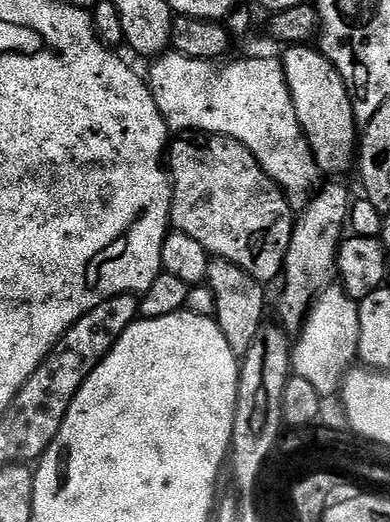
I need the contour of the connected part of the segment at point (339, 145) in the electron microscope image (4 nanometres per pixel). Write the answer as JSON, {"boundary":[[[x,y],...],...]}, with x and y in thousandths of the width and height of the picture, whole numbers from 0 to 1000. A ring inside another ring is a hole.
{"boundary":[[[803,88],[733,90],[728,102],[733,107],[721,107],[718,119],[749,201],[818,330],[892,326],[897,310],[905,314],[913,305],[913,268],[923,259],[923,243],[908,234],[903,193],[872,140],[826,107],[823,96]]]}

